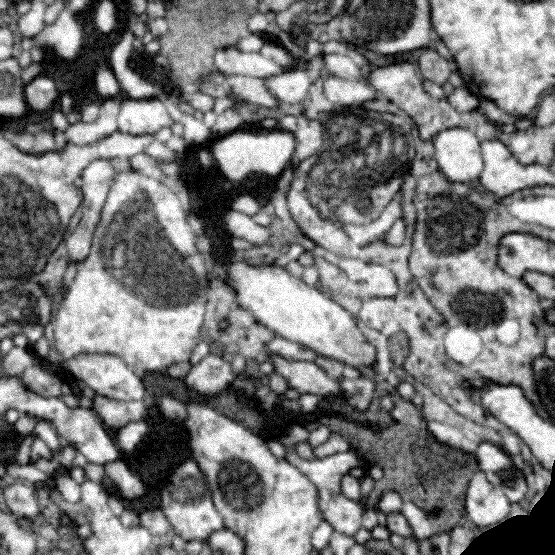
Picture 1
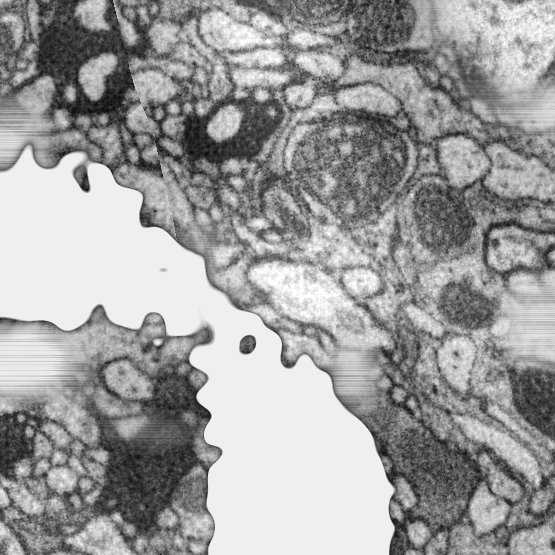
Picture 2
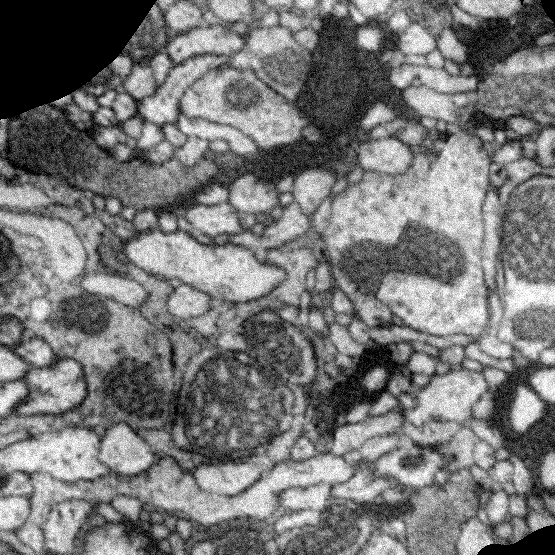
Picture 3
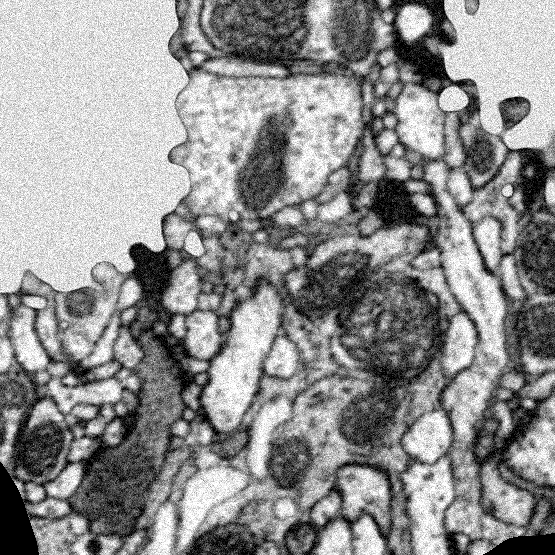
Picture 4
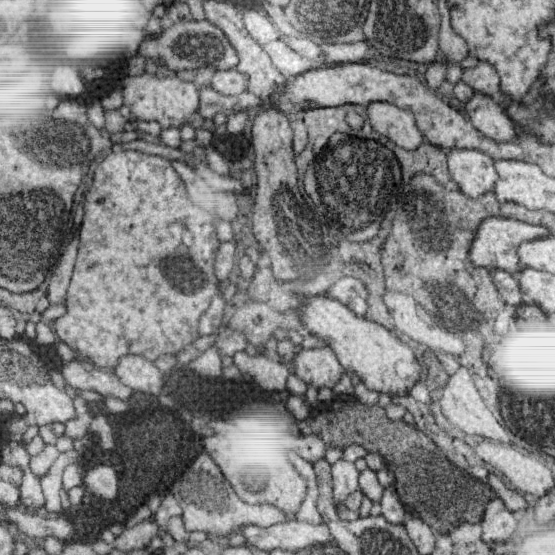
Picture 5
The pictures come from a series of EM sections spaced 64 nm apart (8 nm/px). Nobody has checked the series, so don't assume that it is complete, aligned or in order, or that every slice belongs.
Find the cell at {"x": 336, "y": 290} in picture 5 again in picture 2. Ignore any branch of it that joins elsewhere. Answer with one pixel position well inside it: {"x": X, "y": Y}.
{"x": 360, "y": 283}

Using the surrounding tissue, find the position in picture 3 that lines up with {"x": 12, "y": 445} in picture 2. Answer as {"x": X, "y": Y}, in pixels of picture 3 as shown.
{"x": 479, "y": 58}

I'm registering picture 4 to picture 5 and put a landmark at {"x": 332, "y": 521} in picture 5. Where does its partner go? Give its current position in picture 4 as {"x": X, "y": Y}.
{"x": 56, "y": 393}

